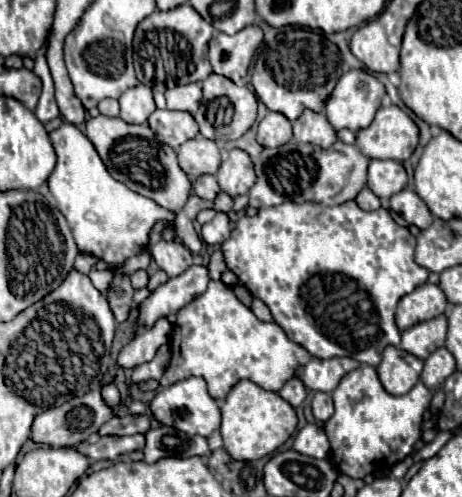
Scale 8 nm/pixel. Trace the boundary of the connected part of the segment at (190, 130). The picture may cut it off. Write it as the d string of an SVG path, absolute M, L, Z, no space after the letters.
M155 110L149 116L149 126L155 132L161 144L177 150L183 142L195 138L199 134L197 122L187 112L171 112L171 110Z

